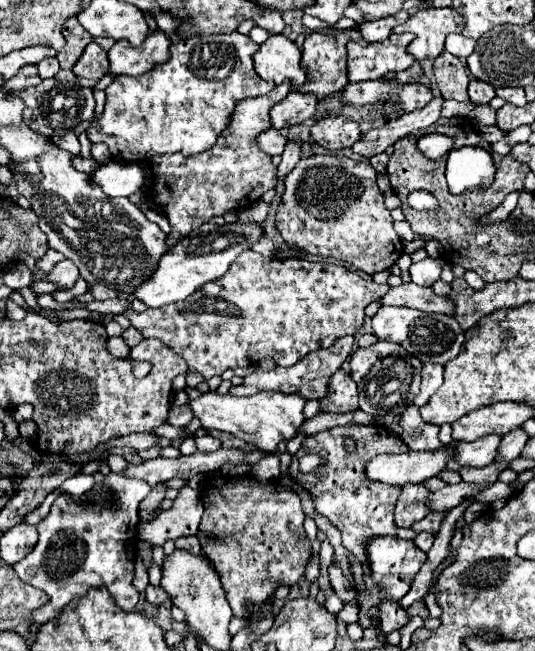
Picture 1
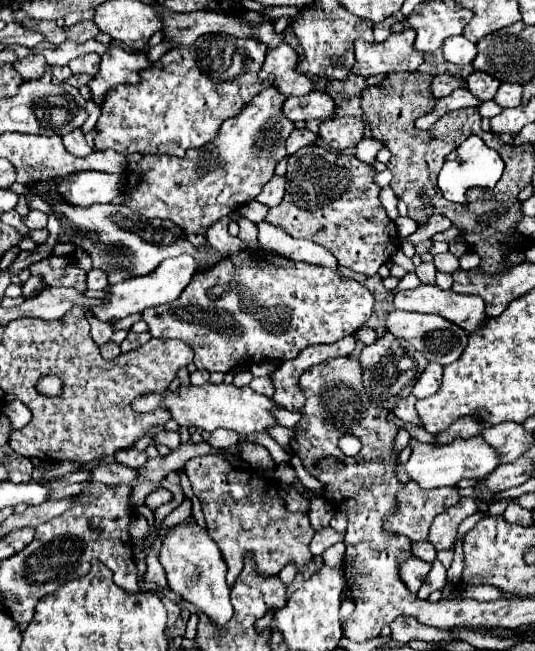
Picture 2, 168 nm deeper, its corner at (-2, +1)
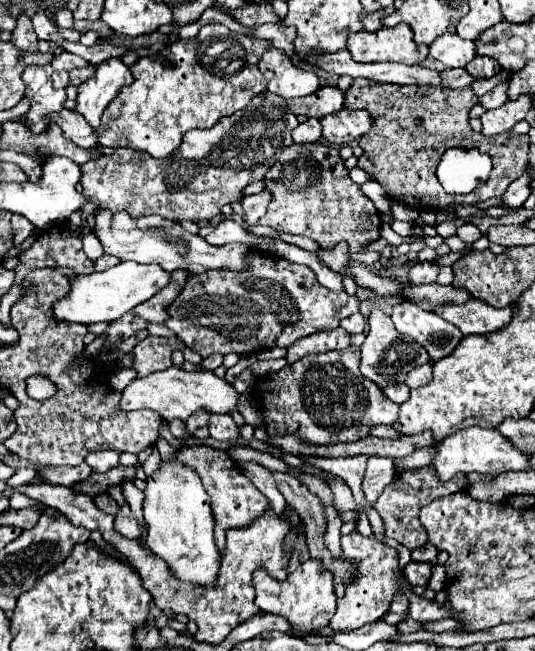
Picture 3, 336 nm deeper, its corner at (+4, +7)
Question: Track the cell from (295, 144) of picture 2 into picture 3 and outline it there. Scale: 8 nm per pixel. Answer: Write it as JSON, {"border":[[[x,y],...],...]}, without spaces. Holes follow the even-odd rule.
{"border":[[[308,119],[306,123],[300,123],[294,131],[292,131],[292,139],[294,143],[316,143],[322,133],[320,133],[320,123],[318,119]]]}

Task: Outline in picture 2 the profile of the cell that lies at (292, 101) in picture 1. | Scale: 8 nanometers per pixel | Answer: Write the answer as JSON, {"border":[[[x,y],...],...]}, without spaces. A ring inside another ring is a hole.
{"border":[[[312,91],[304,97],[288,97],[284,103],[284,115],[290,121],[310,121],[310,119],[328,119],[334,115],[334,99],[324,91]]]}

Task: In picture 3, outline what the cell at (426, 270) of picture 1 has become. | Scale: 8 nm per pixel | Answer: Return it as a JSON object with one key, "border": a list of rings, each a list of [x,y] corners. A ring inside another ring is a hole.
{"border":[[[416,263],[408,271],[408,281],[414,285],[424,285],[424,283],[434,283],[438,275],[438,267],[432,263]]]}

